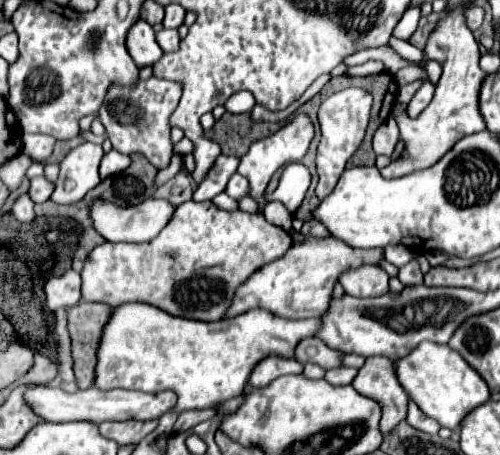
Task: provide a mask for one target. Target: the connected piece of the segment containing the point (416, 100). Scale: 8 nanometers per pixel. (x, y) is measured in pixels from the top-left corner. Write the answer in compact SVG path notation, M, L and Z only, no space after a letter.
M424 83L422 91L416 91L414 97L412 97L412 101L408 103L408 117L420 115L428 107L428 103L432 101L432 97L434 97L434 85Z

